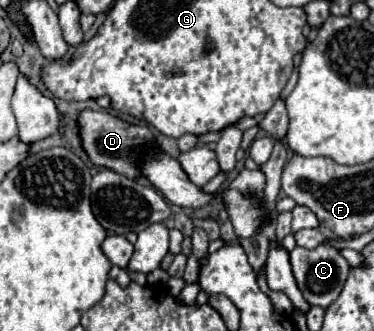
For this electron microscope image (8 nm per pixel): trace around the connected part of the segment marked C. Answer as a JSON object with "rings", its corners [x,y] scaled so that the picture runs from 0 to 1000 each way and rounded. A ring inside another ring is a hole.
{"rings":[[[861,734],[845,752],[818,752],[818,746],[786,746],[786,758],[775,764],[775,795],[781,795],[781,819],[797,855],[802,885],[813,891],[813,903],[824,909],[824,921],[834,927],[861,927],[872,934],[877,921],[888,921],[898,909],[898,897],[914,879],[920,843],[930,837],[936,801],[930,789],[904,764],[904,752]]]}

